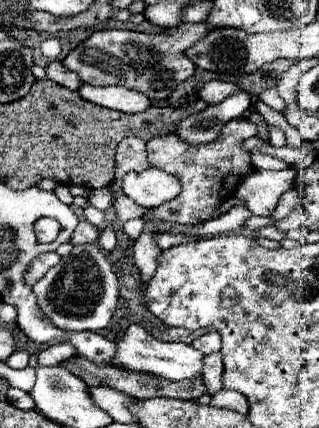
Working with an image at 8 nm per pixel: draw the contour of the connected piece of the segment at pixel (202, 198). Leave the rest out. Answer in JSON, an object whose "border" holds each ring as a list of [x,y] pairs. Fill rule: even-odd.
{"border":[[[235,119],[223,125],[219,131],[219,137],[211,143],[205,145],[191,145],[181,141],[177,135],[165,135],[165,137],[155,137],[147,141],[147,155],[151,167],[165,169],[175,175],[180,180],[183,191],[179,197],[153,207],[147,211],[143,217],[145,225],[137,241],[133,243],[133,260],[140,270],[141,280],[148,283],[157,267],[157,257],[161,253],[159,245],[155,243],[155,237],[161,231],[169,231],[175,225],[201,225],[213,217],[219,215],[219,209],[225,199],[233,197],[233,189],[249,175],[253,173],[253,163],[251,163],[251,153],[243,149],[243,141],[249,137],[257,135],[257,125],[249,123],[245,119]],[[157,223],[163,223],[165,227],[157,227]]]}

